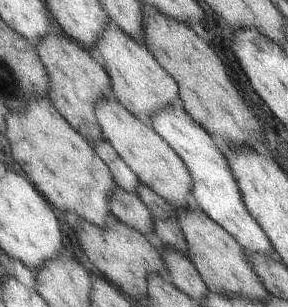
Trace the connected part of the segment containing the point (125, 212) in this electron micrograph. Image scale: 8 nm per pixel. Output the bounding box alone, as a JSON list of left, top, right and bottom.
[108,186,154,236]

